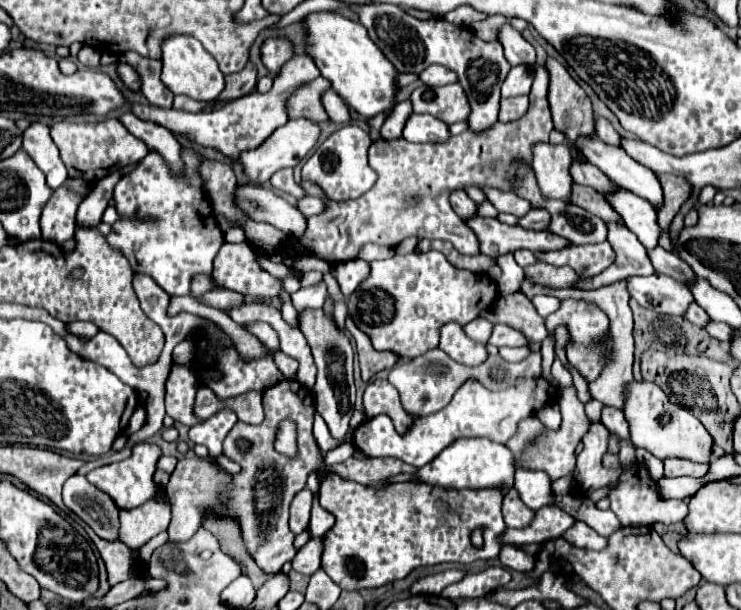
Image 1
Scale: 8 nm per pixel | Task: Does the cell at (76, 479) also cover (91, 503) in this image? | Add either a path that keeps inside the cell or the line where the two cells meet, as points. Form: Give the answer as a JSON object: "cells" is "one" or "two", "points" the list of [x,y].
{"cells":"one","points":[[81,492]]}

